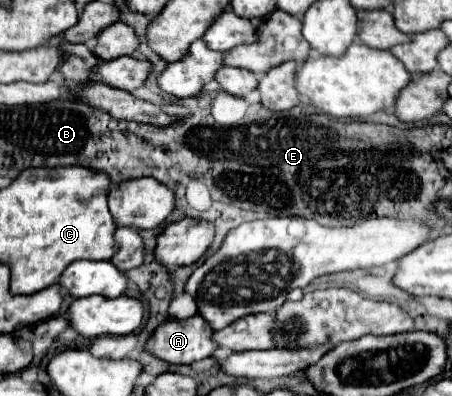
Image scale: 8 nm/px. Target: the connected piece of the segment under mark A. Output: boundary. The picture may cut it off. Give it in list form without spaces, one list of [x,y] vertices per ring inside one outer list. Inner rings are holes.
[[[200,315],[178,321],[168,319],[148,337],[144,351],[166,363],[194,363],[212,355],[218,345],[212,343],[212,329]]]

